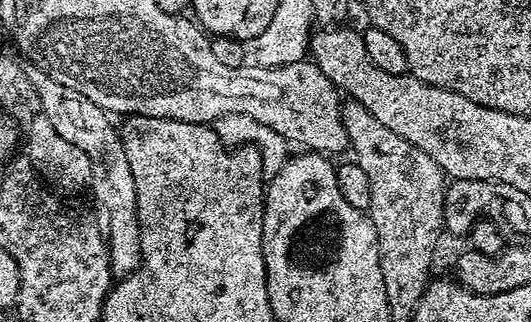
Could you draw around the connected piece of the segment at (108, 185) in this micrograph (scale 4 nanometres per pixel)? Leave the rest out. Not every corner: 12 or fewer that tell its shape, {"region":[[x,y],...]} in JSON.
{"region":[[51,76],[40,114],[92,165],[112,273],[140,266],[136,185],[113,115]]}

